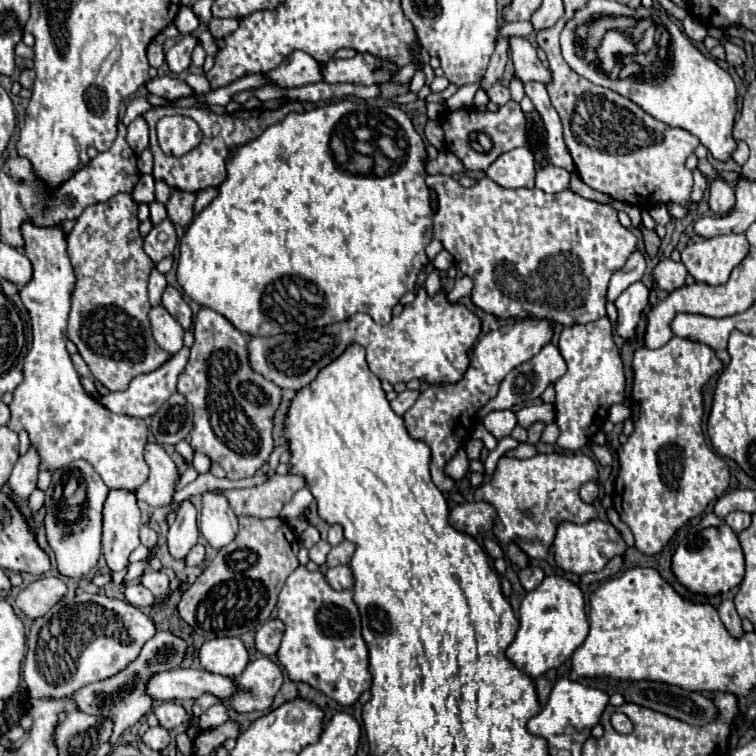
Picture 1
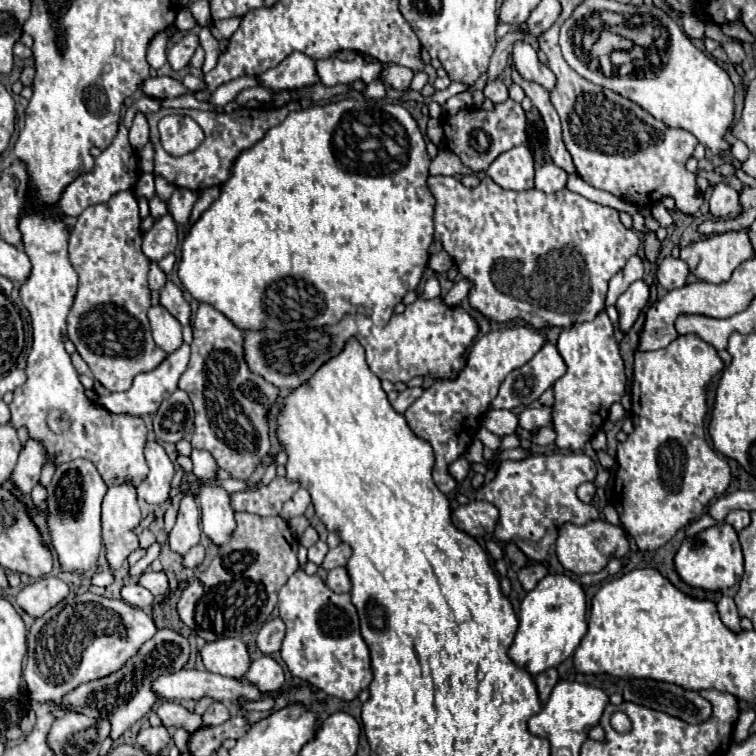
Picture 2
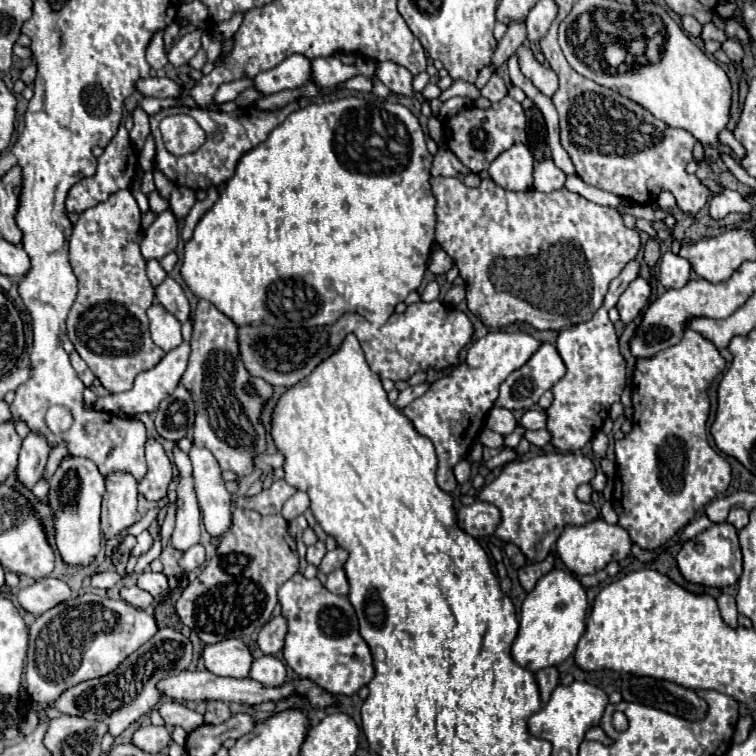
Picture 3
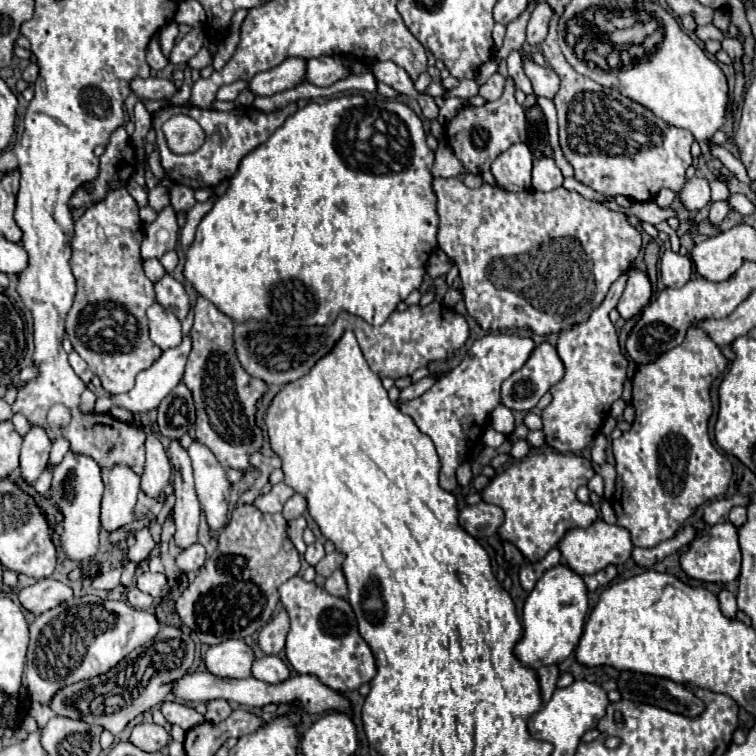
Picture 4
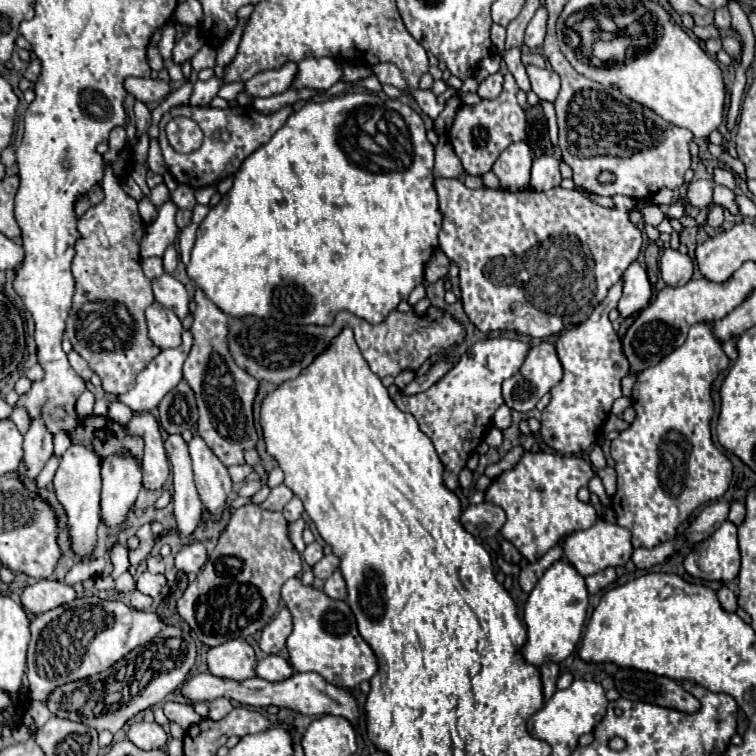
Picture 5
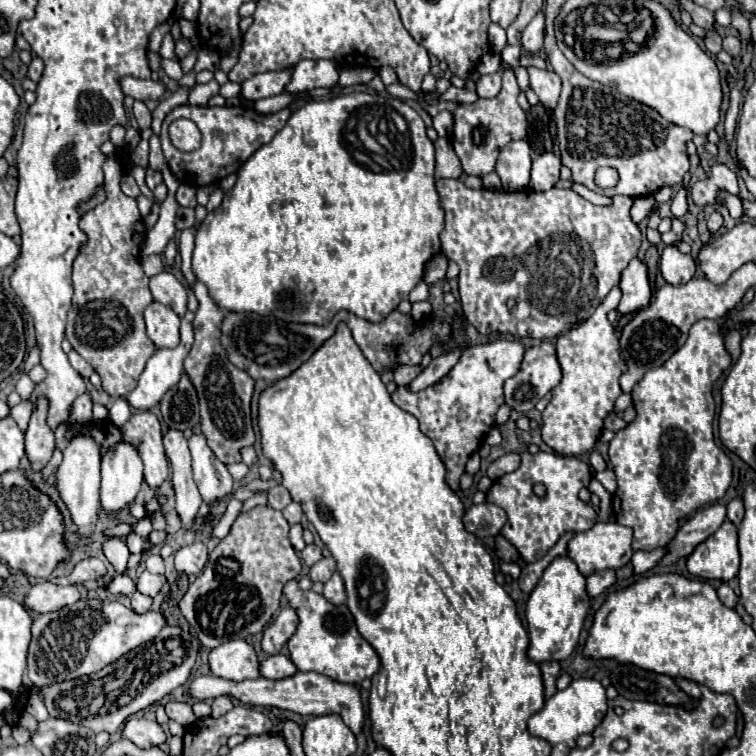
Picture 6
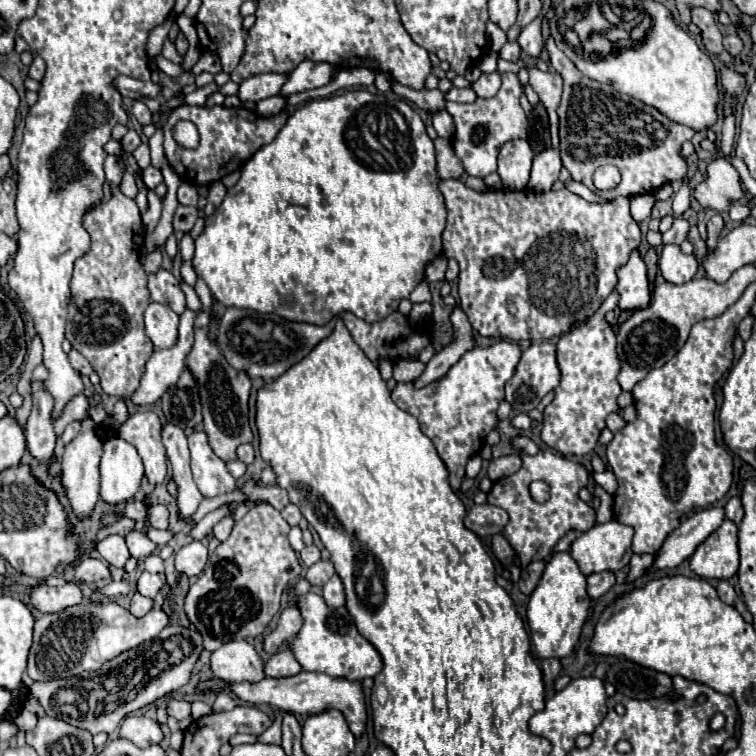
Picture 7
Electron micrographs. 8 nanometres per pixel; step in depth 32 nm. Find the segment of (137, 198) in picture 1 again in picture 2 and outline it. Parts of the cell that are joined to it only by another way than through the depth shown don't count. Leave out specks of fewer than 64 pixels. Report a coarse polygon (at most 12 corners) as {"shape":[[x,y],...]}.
{"shape":[[142,174],[134,186],[138,198],[154,196],[154,176]]}

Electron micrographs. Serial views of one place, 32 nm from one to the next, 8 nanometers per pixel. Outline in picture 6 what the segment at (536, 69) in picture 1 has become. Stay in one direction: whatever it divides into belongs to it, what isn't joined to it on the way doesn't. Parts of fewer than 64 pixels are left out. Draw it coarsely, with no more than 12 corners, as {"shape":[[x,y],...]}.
{"shape":[[528,68],[530,88],[554,108],[560,96],[556,72]]}

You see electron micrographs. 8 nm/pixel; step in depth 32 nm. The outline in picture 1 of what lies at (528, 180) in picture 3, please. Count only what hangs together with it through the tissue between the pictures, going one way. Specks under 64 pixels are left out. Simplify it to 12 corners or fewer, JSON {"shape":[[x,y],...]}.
{"shape":[[504,152],[486,176],[504,188],[532,188],[528,156]]}

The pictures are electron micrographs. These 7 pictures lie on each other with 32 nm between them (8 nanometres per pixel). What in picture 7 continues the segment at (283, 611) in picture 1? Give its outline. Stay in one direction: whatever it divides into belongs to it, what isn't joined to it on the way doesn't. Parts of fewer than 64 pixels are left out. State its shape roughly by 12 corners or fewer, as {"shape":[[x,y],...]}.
{"shape":[[298,596],[302,670],[364,680],[382,670],[346,606]]}

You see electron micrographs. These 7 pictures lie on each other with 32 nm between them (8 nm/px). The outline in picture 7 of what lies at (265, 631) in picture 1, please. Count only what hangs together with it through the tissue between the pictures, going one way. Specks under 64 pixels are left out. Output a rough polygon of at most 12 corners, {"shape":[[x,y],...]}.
{"shape":[[296,606],[284,608],[278,626],[264,638],[264,650],[278,652],[294,639],[302,617]]}

